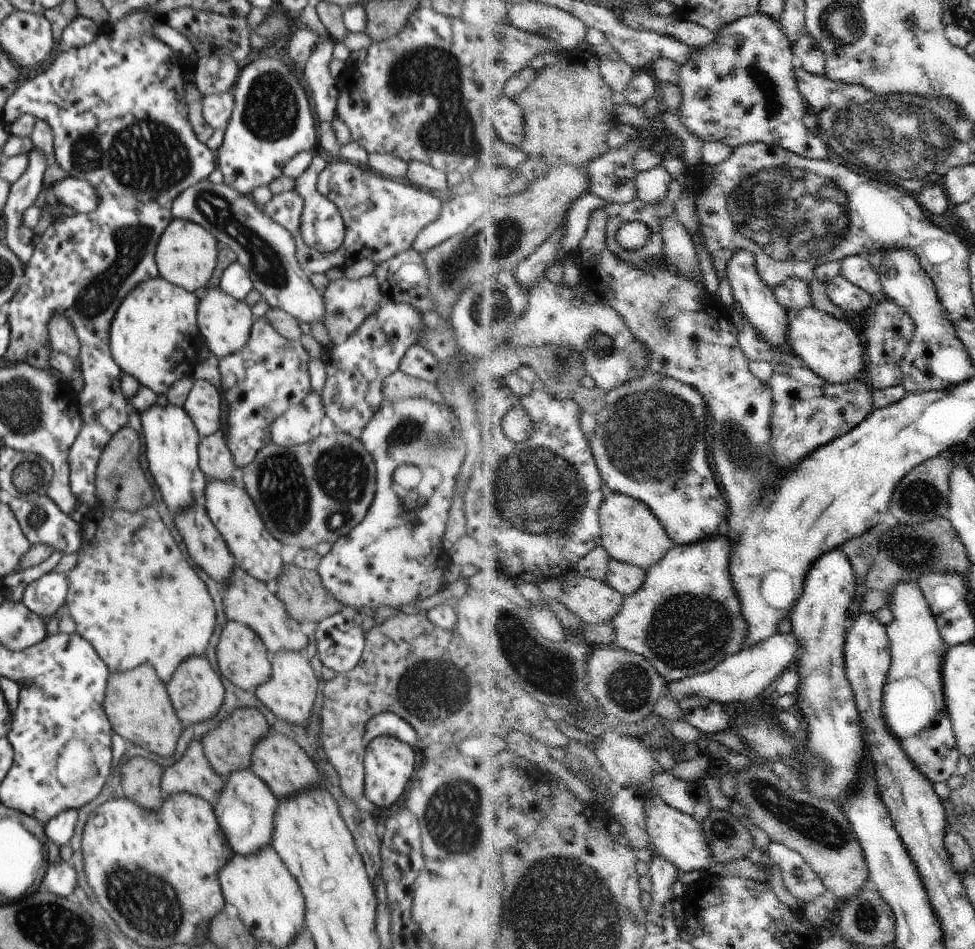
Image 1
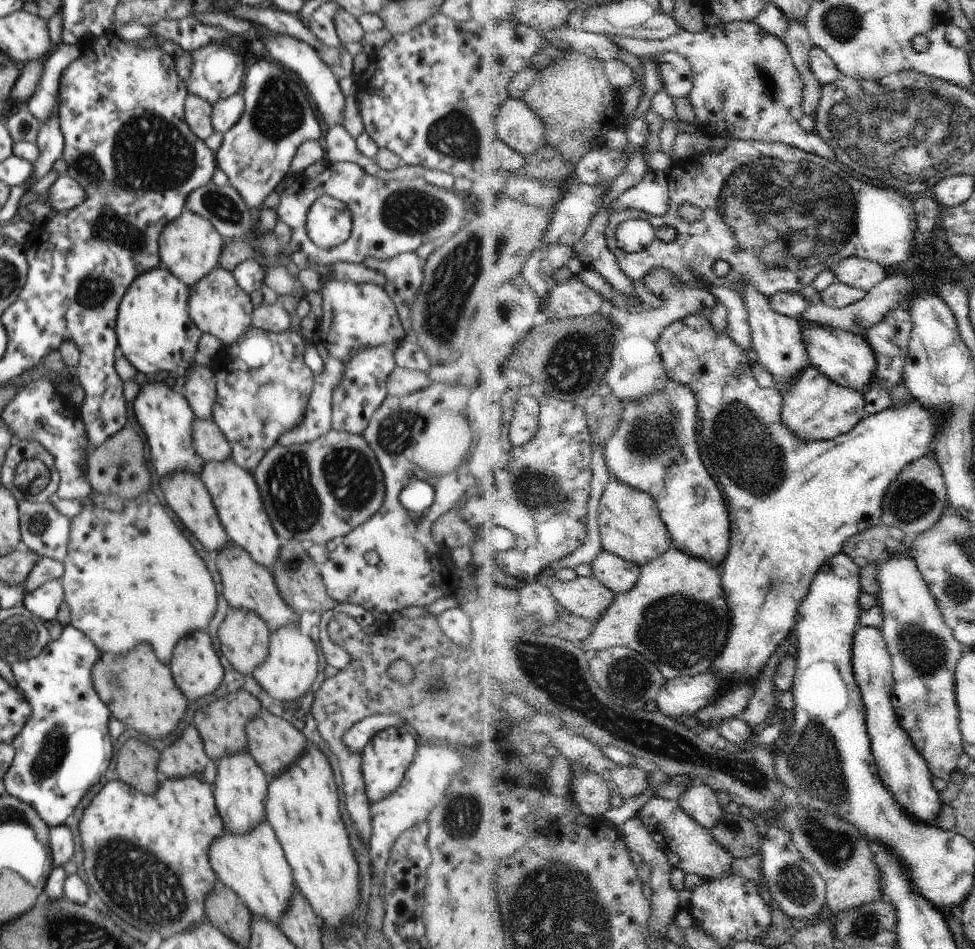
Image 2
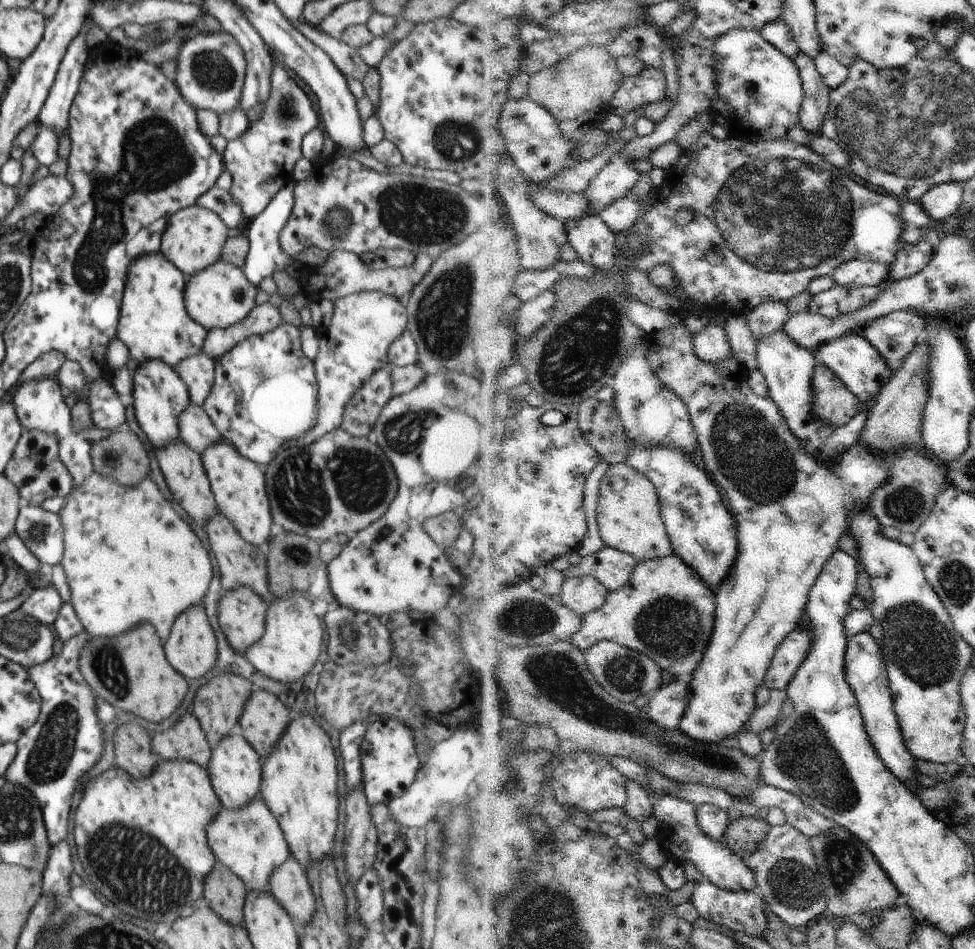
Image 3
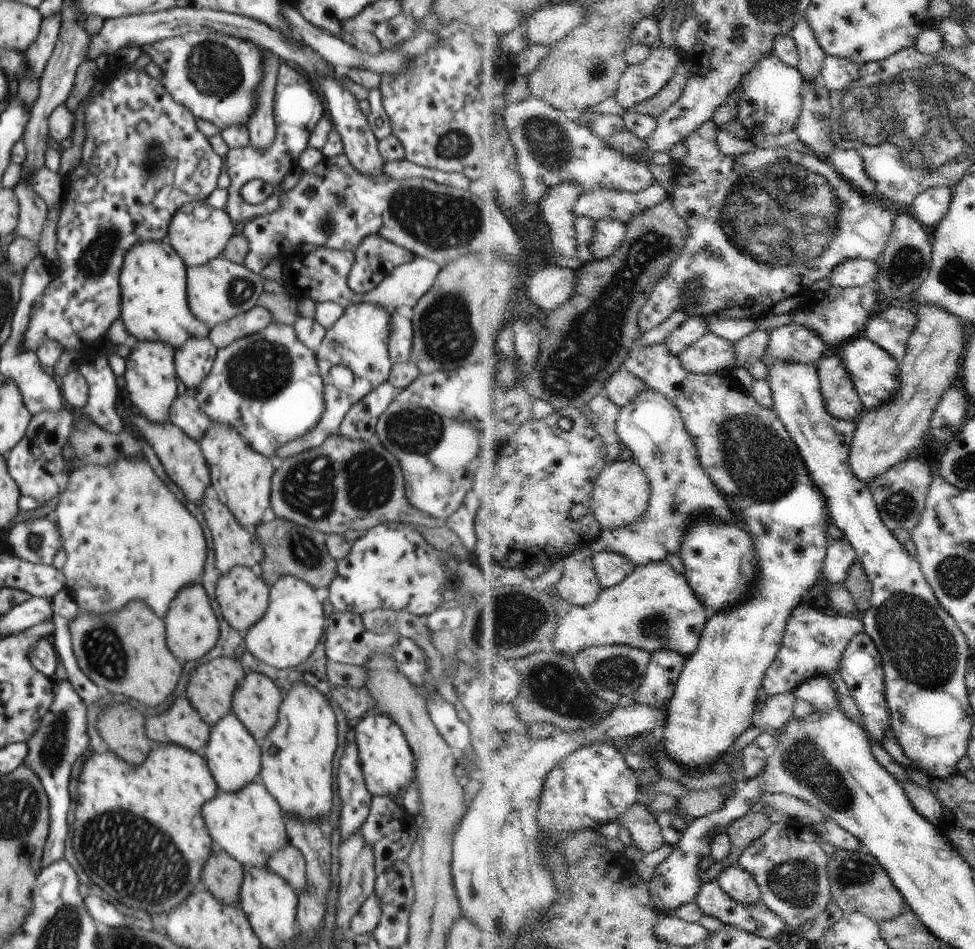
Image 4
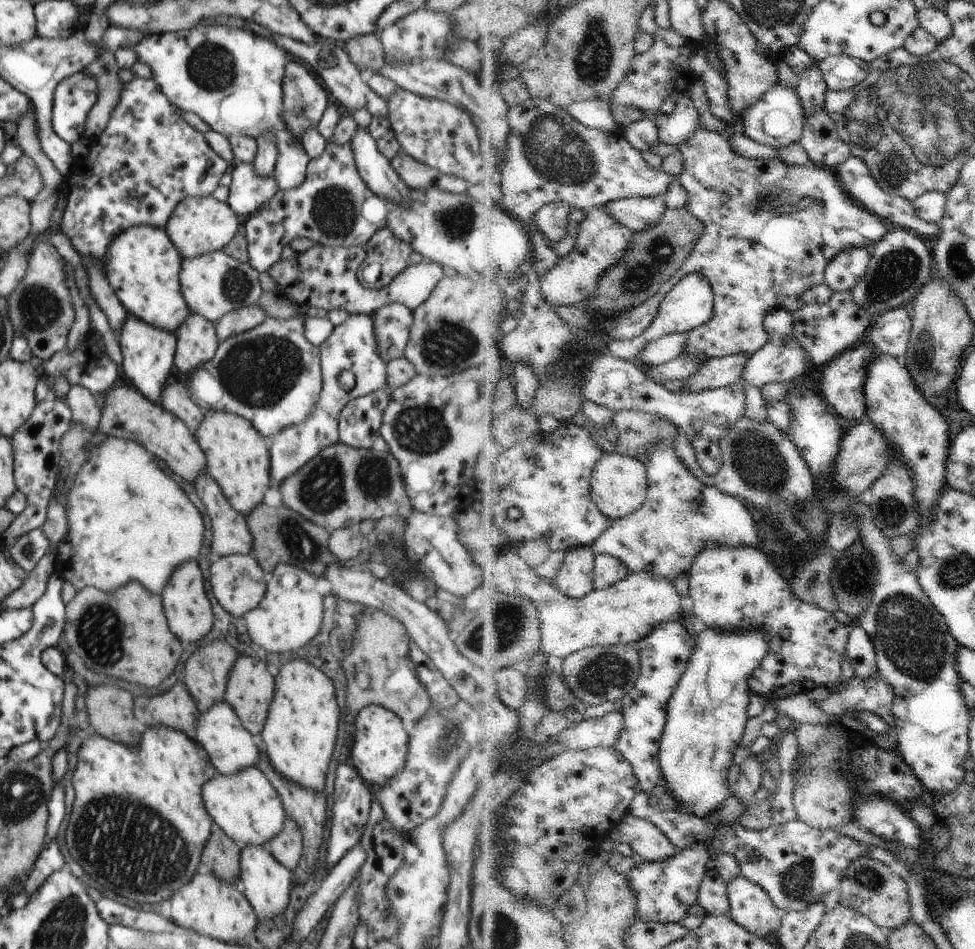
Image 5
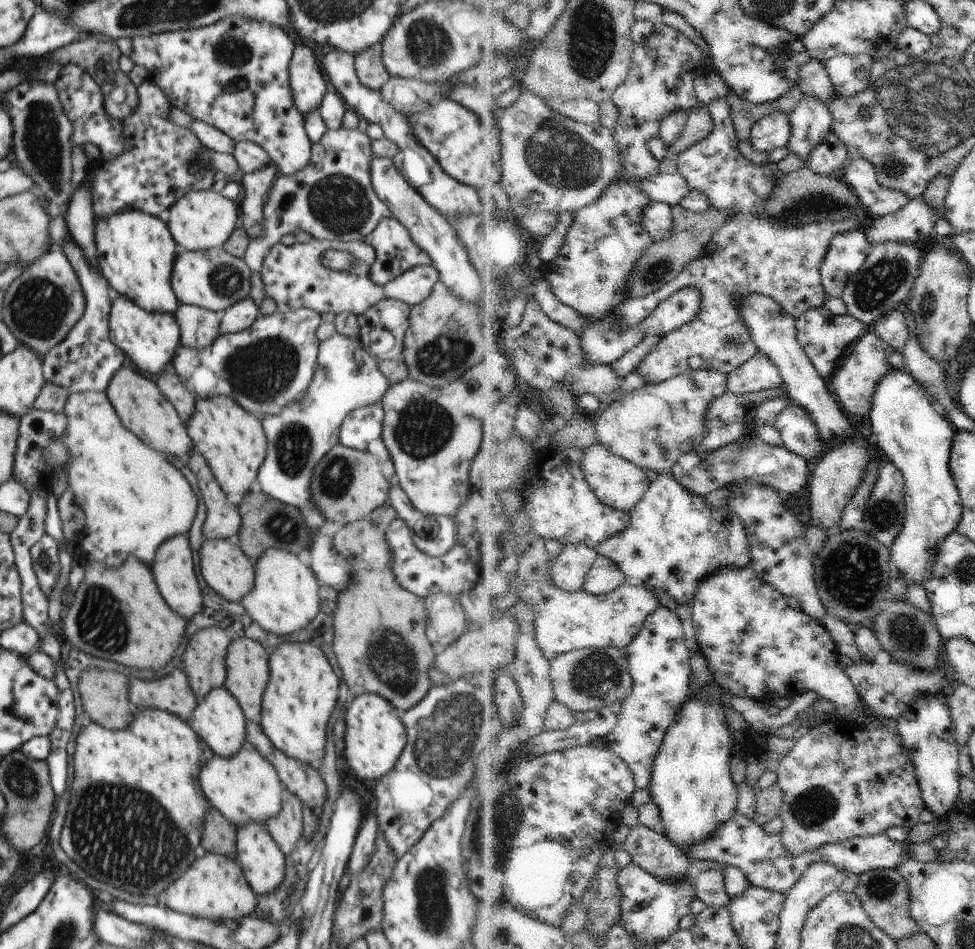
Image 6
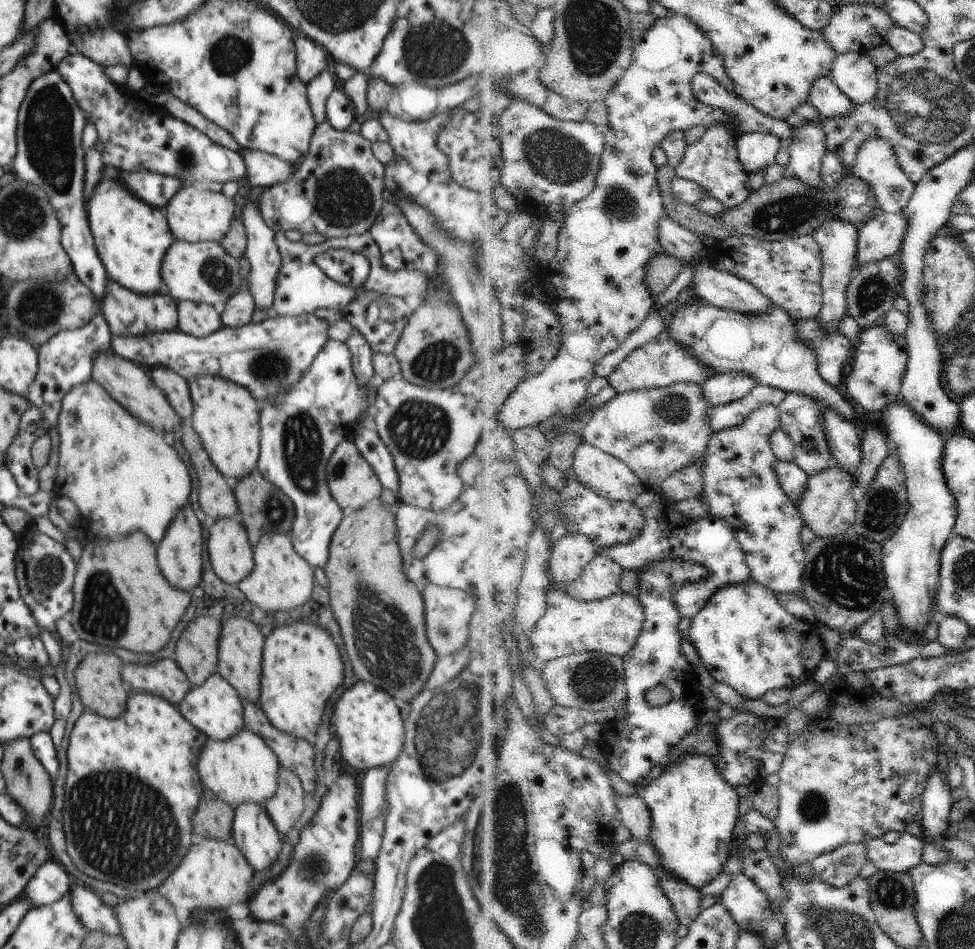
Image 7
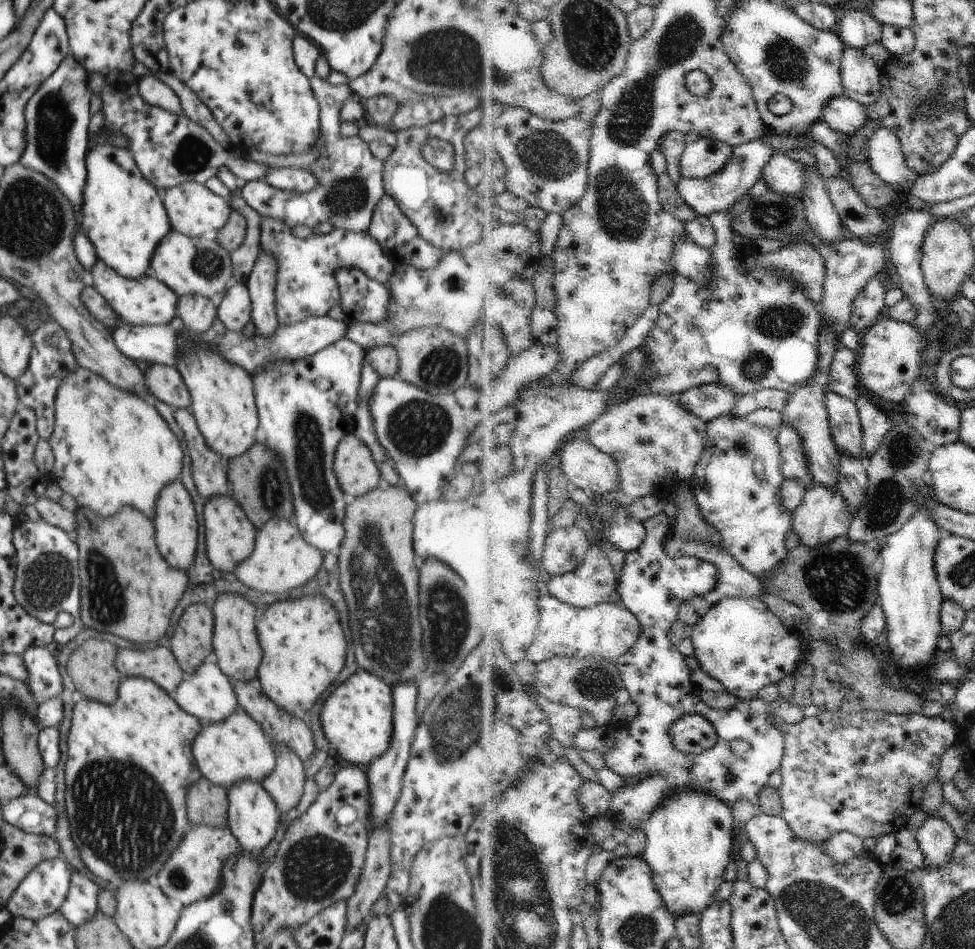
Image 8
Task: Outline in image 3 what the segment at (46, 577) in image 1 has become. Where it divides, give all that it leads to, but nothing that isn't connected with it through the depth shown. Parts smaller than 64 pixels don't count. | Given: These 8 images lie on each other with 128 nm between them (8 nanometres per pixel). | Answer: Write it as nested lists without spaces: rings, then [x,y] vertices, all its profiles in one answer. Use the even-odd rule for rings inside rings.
[[[46,587],[28,593],[18,610],[43,625],[52,626],[62,605],[63,601],[58,591],[54,587]]]

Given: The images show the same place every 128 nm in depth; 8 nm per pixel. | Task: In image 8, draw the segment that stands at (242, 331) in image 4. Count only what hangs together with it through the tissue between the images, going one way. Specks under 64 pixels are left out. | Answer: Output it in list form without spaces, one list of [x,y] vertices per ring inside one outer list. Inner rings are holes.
[[[232,283],[217,309],[217,318],[227,330],[241,332],[251,322],[251,297],[244,284]]]

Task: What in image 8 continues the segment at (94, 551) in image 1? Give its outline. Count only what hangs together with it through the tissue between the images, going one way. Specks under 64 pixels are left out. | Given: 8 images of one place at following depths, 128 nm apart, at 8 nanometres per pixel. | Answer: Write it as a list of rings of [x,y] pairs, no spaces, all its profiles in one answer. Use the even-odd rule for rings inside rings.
[[[78,367],[58,388],[55,400],[55,426],[49,439],[54,453],[54,468],[51,474],[60,489],[70,494],[78,507],[92,508],[94,514],[112,516],[122,506],[132,504],[148,518],[154,518],[154,504],[158,492],[168,482],[180,480],[183,451],[178,438],[170,430],[164,418],[146,398],[120,390],[108,384],[104,378],[86,368]]]

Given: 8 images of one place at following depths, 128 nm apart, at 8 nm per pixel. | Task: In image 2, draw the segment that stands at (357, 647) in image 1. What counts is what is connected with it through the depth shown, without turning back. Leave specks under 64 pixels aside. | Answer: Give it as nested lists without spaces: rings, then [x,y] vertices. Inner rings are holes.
[[[337,603],[333,609],[328,609],[321,614],[319,636],[324,658],[326,658],[327,664],[330,664],[330,666],[335,666],[338,670],[342,670],[343,668],[346,668],[346,665],[350,662],[352,656],[350,656],[350,652],[336,645],[328,636],[327,631],[328,622],[330,622],[331,618],[338,613],[350,615],[363,628],[374,625],[375,618],[374,614],[369,610],[354,603]]]

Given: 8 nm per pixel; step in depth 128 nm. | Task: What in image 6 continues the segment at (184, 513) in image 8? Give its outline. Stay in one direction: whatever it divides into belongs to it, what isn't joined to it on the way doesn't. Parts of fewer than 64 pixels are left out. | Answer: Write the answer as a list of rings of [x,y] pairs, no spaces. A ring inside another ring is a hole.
[[[184,533],[182,536],[174,536],[162,543],[156,550],[156,560],[152,564],[154,578],[158,580],[158,590],[164,597],[164,600],[179,615],[186,618],[186,622],[201,611],[203,605],[203,594],[200,591],[200,582],[196,576],[196,564],[194,564],[194,553],[190,547],[189,536]]]

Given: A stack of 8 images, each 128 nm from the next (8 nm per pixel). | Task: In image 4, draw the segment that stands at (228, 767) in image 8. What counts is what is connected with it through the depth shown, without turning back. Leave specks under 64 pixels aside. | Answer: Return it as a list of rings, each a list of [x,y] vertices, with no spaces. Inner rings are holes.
[[[260,779],[249,782],[234,792],[218,790],[213,799],[202,805],[202,812],[214,847],[225,850],[244,869],[266,867],[268,859],[289,840],[286,815]]]

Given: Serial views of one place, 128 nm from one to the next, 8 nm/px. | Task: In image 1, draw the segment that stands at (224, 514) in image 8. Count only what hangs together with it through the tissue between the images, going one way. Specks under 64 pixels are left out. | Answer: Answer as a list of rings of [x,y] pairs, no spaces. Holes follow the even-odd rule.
[[[228,620],[224,625],[217,644],[217,661],[222,676],[247,691],[256,690],[271,673],[271,659],[264,641],[243,622]]]

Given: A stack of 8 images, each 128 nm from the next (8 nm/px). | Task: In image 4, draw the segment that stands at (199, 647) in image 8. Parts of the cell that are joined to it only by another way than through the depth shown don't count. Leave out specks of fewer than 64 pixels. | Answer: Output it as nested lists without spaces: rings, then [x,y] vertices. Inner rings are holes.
[[[227,656],[216,657],[210,662],[204,662],[192,671],[186,694],[202,720],[212,726],[232,711],[233,692],[241,683],[245,672],[246,670],[239,660]]]

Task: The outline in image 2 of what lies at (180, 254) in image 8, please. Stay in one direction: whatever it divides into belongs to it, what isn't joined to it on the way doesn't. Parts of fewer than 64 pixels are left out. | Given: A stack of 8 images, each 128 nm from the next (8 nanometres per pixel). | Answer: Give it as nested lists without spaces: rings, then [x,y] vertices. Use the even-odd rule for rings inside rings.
[[[220,264],[202,280],[189,287],[189,317],[203,333],[219,338],[225,346],[240,339],[251,328],[253,310],[251,296],[238,286],[232,271],[226,270]]]

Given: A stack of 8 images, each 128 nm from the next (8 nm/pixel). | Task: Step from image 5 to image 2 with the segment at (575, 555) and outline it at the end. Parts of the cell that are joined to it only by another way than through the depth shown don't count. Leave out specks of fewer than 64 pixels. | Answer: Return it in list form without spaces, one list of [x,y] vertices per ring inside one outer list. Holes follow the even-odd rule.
[[[578,575],[573,581],[550,584],[556,600],[585,619],[600,620],[617,599],[617,592],[594,575]]]

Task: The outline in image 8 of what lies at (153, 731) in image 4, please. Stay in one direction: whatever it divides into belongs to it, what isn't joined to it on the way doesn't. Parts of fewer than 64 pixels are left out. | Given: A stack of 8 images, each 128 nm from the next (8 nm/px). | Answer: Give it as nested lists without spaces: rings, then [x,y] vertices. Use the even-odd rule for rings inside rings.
[[[119,648],[115,668],[121,677],[144,676],[156,682],[170,696],[176,692],[186,674],[170,648]]]

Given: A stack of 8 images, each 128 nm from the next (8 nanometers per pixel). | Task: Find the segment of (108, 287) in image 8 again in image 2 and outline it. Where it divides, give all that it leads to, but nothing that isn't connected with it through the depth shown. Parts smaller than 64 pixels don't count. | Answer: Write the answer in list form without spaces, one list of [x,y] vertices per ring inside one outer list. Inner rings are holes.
[[[165,381],[144,383],[133,401],[136,418],[146,434],[150,445],[150,456],[157,474],[162,478],[176,471],[192,471],[199,474],[202,466],[194,460],[196,450],[193,443],[193,418],[195,414],[184,394],[177,392]]]

